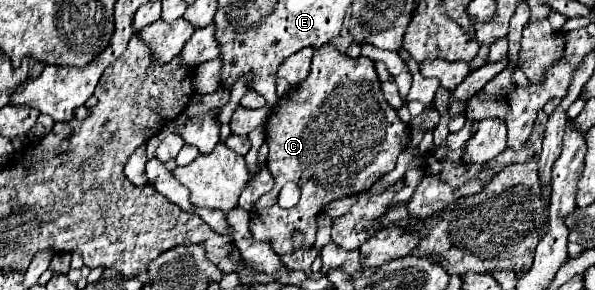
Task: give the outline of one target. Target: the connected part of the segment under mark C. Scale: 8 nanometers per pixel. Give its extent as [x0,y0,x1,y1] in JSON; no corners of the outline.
[251,44,409,256]

